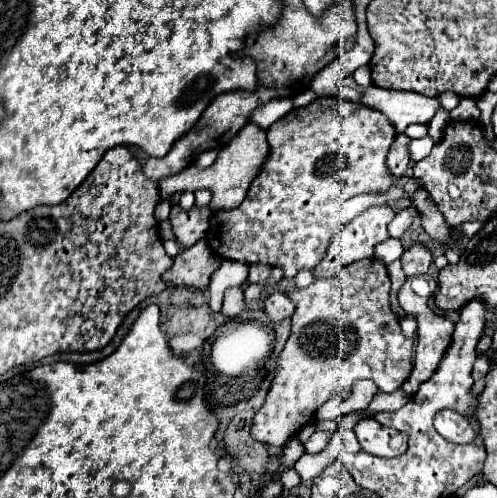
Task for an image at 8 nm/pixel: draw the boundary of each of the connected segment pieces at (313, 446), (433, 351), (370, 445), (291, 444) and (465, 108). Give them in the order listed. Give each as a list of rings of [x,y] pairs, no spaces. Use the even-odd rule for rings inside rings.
[[[315,430],[315,432],[311,434],[311,438],[307,440],[307,444],[305,444],[305,450],[317,454],[317,452],[321,452],[327,444],[329,444],[329,434],[323,432],[323,430]]]
[[[427,274],[412,277],[412,280],[411,278],[407,278],[407,284],[403,284],[401,290],[399,290],[401,308],[403,308],[407,314],[415,316],[417,326],[419,326],[419,330],[417,330],[419,344],[417,344],[417,350],[415,350],[413,372],[411,372],[409,380],[405,380],[405,384],[403,384],[403,390],[405,390],[407,394],[415,394],[417,388],[419,388],[419,384],[425,382],[425,380],[429,380],[429,378],[433,376],[433,372],[435,372],[437,366],[439,366],[439,360],[443,358],[443,352],[447,350],[447,346],[449,346],[449,342],[451,342],[453,322],[447,320],[445,316],[435,314],[435,312],[429,308],[429,298],[433,296],[435,290],[437,290],[437,282]],[[413,290],[415,290],[415,292],[413,292]],[[423,296],[427,296],[427,298],[423,298]]]
[[[373,418],[359,420],[355,424],[355,436],[361,444],[361,448],[367,454],[381,456],[381,458],[393,458],[407,450],[407,436],[397,432],[395,428],[383,426]]]
[[[291,438],[291,440],[283,446],[281,462],[283,462],[285,466],[293,466],[293,464],[297,462],[297,458],[299,458],[303,452],[305,452],[305,450],[303,450],[303,446],[299,444],[299,440],[297,440],[297,438]]]
[[[459,98],[457,108],[451,110],[451,118],[455,118],[455,120],[479,120],[481,110],[477,106],[477,98]]]

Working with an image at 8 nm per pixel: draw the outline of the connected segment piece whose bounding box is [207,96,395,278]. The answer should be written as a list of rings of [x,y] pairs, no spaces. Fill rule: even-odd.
[[[325,96],[317,98],[305,108],[293,108],[287,116],[277,120],[267,130],[269,156],[251,184],[243,204],[229,212],[215,212],[209,220],[207,242],[215,256],[245,264],[269,264],[281,266],[287,278],[295,278],[301,268],[315,268],[333,238],[329,228],[329,216],[345,200],[365,192],[387,192],[395,176],[387,168],[387,154],[393,146],[393,124],[365,104],[355,104],[343,98]]]

